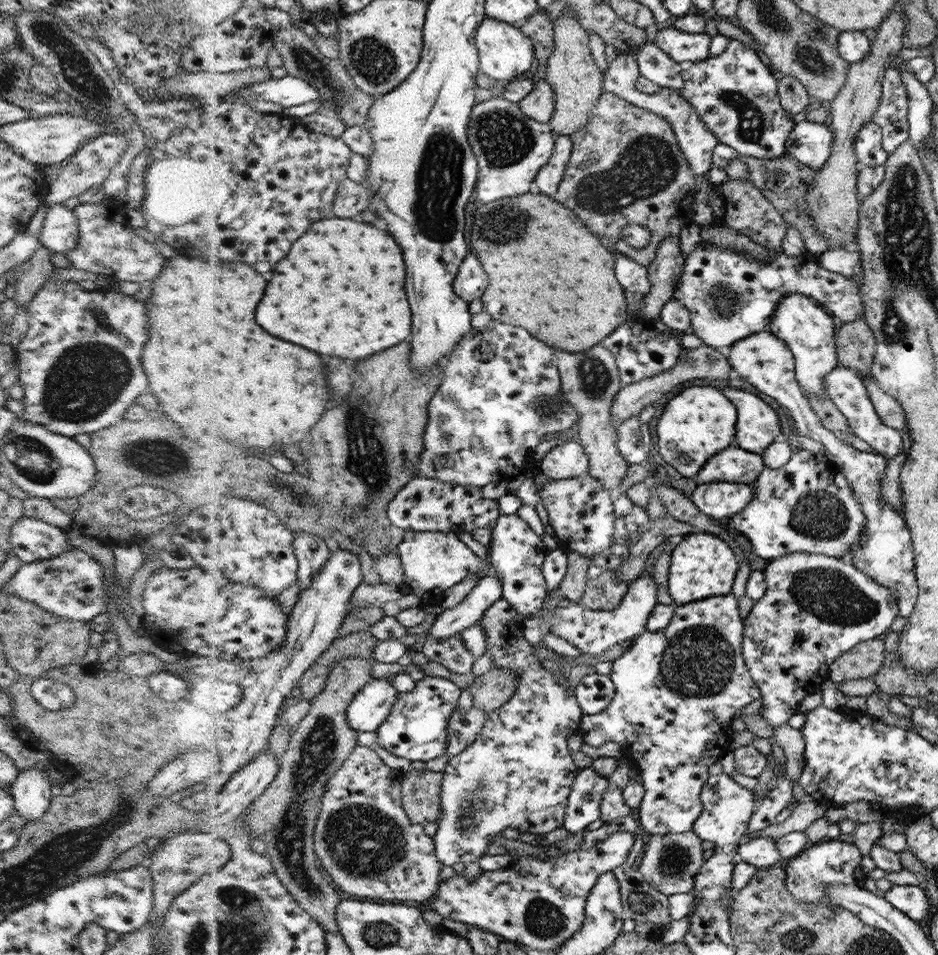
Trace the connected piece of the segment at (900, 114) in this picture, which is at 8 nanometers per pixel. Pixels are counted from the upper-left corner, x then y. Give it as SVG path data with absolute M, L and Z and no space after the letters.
M892 66L886 69L882 85L882 102L873 120L882 130L881 145L884 151L890 154L911 136L911 124L908 122L908 94L900 72Z

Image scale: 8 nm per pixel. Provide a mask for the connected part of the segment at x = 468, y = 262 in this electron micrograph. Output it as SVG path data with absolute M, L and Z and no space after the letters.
M468 253L463 264L459 266L459 274L456 277L455 289L457 295L470 303L474 299L483 297L484 292L480 292L480 290L484 290L486 286L488 286L488 274L484 272L482 264L478 262L476 253Z

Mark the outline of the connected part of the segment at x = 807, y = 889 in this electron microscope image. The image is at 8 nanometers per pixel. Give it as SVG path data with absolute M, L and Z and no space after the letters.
M827 839L811 845L799 857L790 860L786 866L787 888L800 901L816 902L816 904L832 901L826 894L826 890L820 889L819 886L824 886L826 883L863 885L863 881L868 875L861 870L862 856L862 852L854 843L841 842L837 839Z

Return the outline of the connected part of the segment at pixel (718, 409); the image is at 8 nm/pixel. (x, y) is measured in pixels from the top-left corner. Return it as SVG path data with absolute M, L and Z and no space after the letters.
M694 386L682 390L660 412L662 416L656 426L660 456L682 476L692 481L712 457L734 444L732 440L736 436L738 412L738 407L734 404L730 404L730 400L712 386Z

